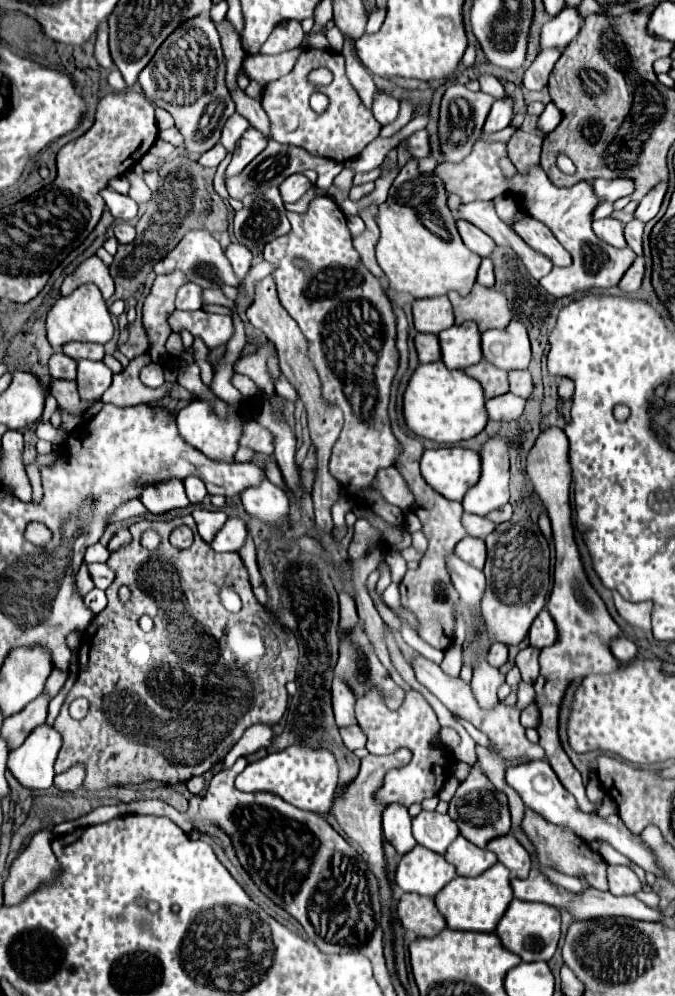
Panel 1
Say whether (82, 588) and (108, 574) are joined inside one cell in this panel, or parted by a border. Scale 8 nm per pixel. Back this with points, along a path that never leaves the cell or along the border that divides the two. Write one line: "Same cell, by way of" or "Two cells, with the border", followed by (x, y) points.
Two cells, with the border (87, 564), (87, 570), (91, 575), (91, 580), (93, 580), (94, 587)

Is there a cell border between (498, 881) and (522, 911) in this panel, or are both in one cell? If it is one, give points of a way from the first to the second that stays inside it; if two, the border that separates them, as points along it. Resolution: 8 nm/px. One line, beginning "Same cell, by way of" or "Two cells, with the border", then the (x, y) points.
Two cells, with the border (495, 933), (497, 924), (501, 921), (503, 914), (505, 914), (507, 908), (509, 907), (509, 904), (514, 899)

